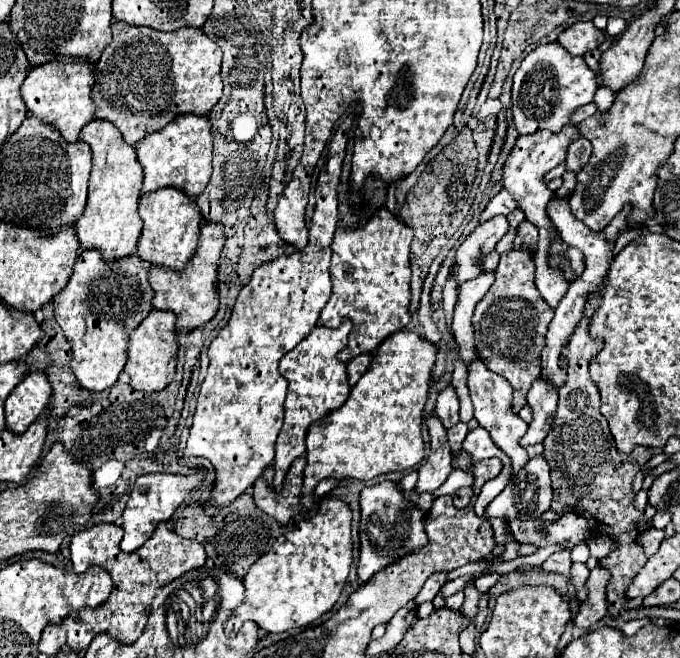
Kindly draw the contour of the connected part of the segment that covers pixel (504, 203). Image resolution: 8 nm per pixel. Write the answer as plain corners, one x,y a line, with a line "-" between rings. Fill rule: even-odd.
501,189
501,191
487,203
485,211
481,213
481,223
487,221
487,219
491,219
491,217
495,217
495,215
499,215
499,213
501,213
501,215
509,215
515,207
517,207
517,201
509,195
509,191

